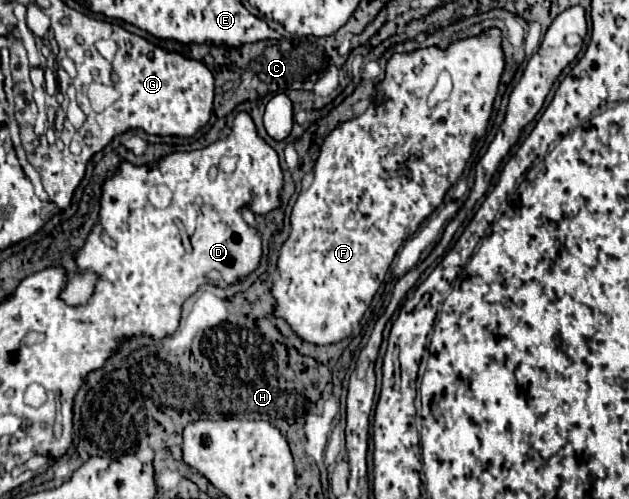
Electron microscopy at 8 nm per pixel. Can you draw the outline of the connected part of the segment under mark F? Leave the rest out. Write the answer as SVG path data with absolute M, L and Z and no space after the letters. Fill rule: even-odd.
M497 28L489 30L489 32L481 32L481 36L477 38L467 38L467 40L459 40L459 42L453 42L447 50L441 50L441 48L425 48L425 50L415 50L413 54L395 54L389 64L387 64L387 72L385 72L385 80L377 86L377 94L375 98L371 100L369 108L349 120L349 122L343 122L339 128L335 128L323 142L321 146L321 154L319 154L319 160L315 164L315 180L311 184L309 190L301 192L295 206L293 206L293 212L291 212L291 236L289 240L283 244L281 248L281 254L279 254L279 260L277 260L277 268L279 268L279 278L277 282L273 284L273 294L275 294L275 314L279 314L283 320L287 320L291 324L291 328L307 342L313 342L313 344L335 344L335 342L341 342L343 338L347 338L351 332L353 332L353 326L359 324L359 320L363 318L365 310L369 308L375 292L379 290L397 250L401 248L401 244L415 234L415 230L421 226L421 222L443 202L445 198L445 192L457 182L457 178L461 176L471 152L473 152L473 146L475 146L475 138L477 134L483 136L485 130L487 130L487 122L491 118L491 110L493 110L493 100L495 100L495 94L497 94L497 88L499 88L499 78L501 78L501 72L503 72L503 50L501 50L501 32ZM447 70L451 74L451 80L453 80L453 92L449 96L447 102L441 102L437 104L435 108L429 108L427 106L427 98L433 90L433 84L437 80L437 76Z

